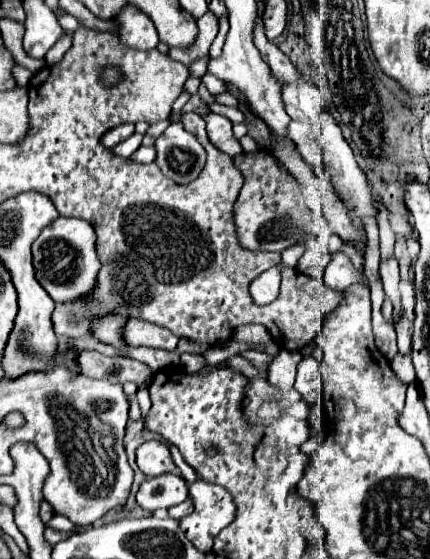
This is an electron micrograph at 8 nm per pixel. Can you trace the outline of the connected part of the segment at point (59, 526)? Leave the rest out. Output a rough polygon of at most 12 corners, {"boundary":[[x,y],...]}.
{"boundary":[[54,514],[45,525],[59,531],[83,533],[87,527],[77,527],[67,517]]}

